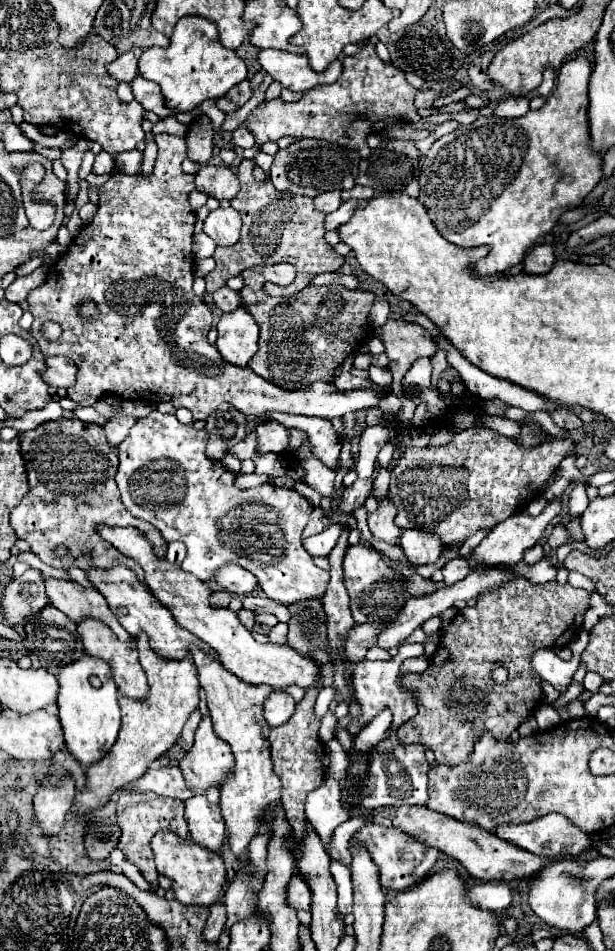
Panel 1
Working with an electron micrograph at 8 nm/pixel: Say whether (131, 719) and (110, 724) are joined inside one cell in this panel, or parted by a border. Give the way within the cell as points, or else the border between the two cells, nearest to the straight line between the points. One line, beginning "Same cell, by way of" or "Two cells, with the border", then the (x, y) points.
Two cells, with the border (85, 769), (102, 760), (115, 744), (115, 739), (117, 739), (121, 728), (119, 695)

